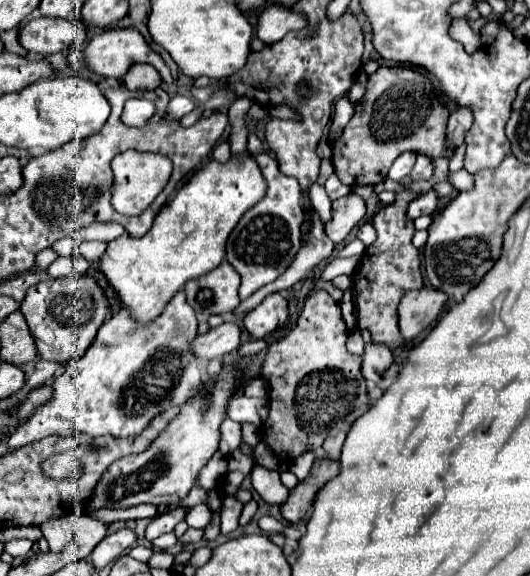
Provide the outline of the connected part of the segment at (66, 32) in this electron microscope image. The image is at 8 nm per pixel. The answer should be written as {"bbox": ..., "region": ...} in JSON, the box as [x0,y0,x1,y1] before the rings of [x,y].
{"bbox":[19,17,87,55],"region":[[[39,17],[25,23],[19,29],[19,43],[33,53],[51,55],[59,51],[59,43],[65,47],[81,45],[87,39],[87,27],[81,21],[71,19],[55,19],[55,17]]]}

